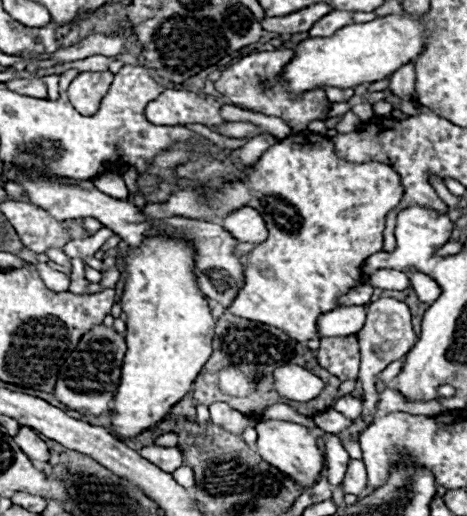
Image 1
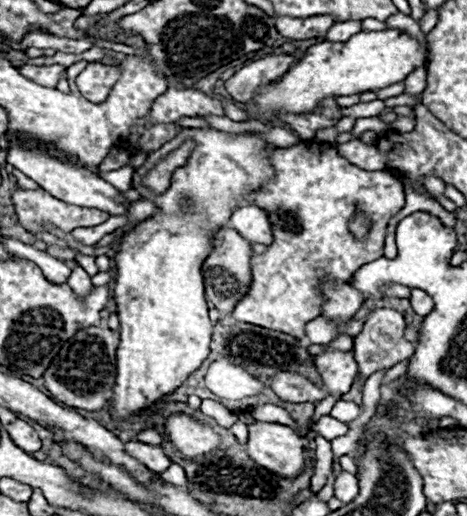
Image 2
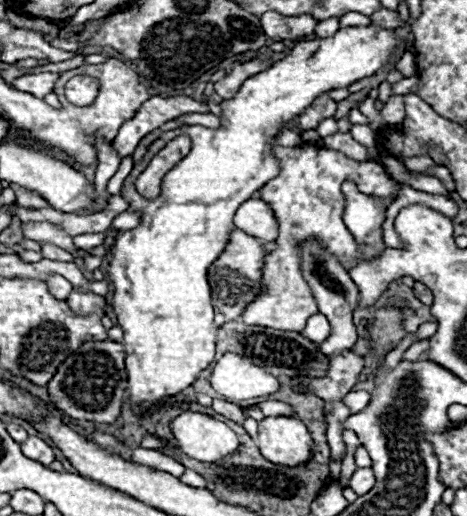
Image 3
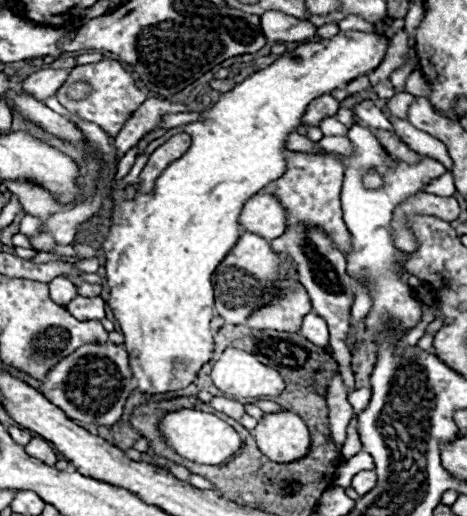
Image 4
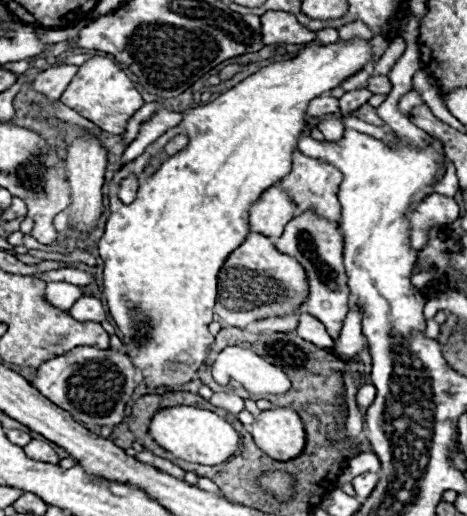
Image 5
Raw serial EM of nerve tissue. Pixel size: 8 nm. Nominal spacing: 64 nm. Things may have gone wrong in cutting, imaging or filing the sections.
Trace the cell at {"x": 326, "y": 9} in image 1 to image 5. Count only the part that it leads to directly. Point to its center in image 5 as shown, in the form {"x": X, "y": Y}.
{"x": 280, "y": 28}

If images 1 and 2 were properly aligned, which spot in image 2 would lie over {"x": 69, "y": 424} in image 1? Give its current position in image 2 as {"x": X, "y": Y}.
{"x": 59, "y": 414}

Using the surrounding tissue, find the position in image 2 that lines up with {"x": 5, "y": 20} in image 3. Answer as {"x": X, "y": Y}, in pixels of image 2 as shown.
{"x": 20, "y": 6}

